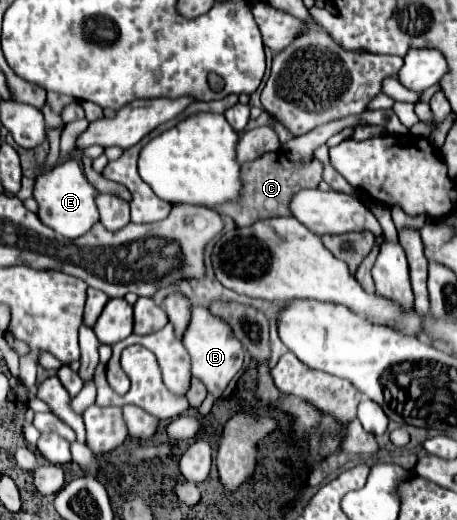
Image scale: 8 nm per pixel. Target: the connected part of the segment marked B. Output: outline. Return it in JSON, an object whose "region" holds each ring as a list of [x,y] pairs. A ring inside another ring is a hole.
{"region":[[[192,306],[192,316],[190,316],[188,328],[182,336],[182,342],[192,358],[192,376],[200,378],[204,382],[204,386],[208,388],[208,392],[212,392],[214,396],[222,396],[224,388],[242,370],[242,362],[244,362],[242,344],[232,334],[230,326],[224,324],[222,318],[210,314],[208,308]]]}

